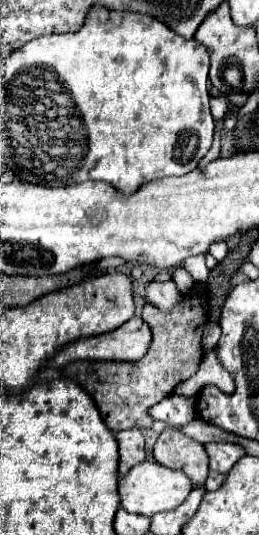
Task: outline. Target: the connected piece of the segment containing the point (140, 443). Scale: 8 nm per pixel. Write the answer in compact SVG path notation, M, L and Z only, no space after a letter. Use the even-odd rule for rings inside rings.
M126 429L126 431L118 431L116 433L116 441L118 441L118 455L120 455L120 463L118 463L118 475L126 475L136 463L144 461L146 453L144 453L144 437L142 433L136 429Z

